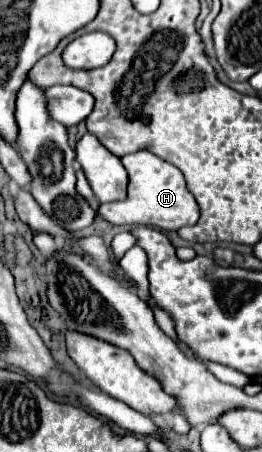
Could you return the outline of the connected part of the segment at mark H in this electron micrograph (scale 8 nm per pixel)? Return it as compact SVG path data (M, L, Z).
M139 150L121 158L129 174L129 192L123 202L109 202L99 206L99 216L116 225L155 226L159 230L175 232L183 226L193 226L199 220L199 208L195 198L185 186L183 174L159 156Z

